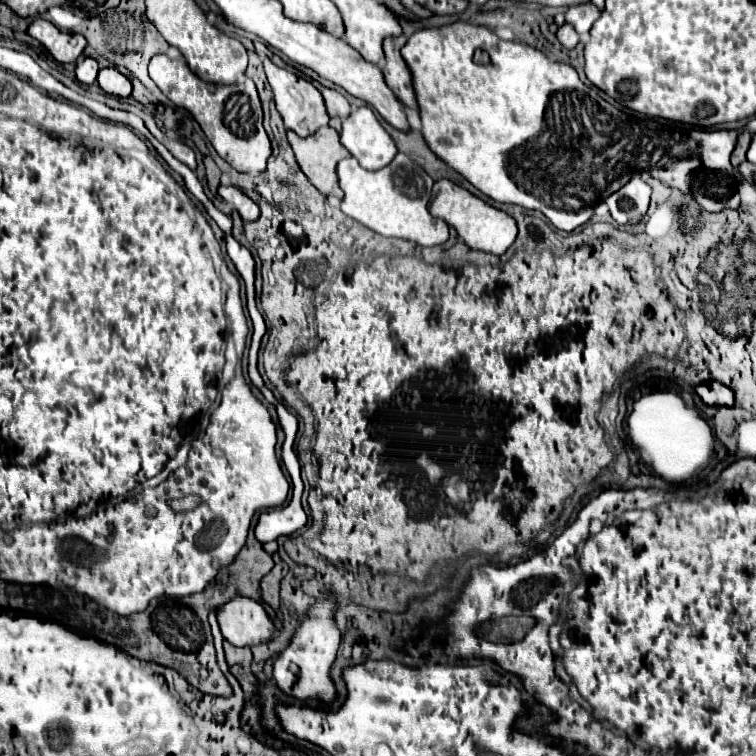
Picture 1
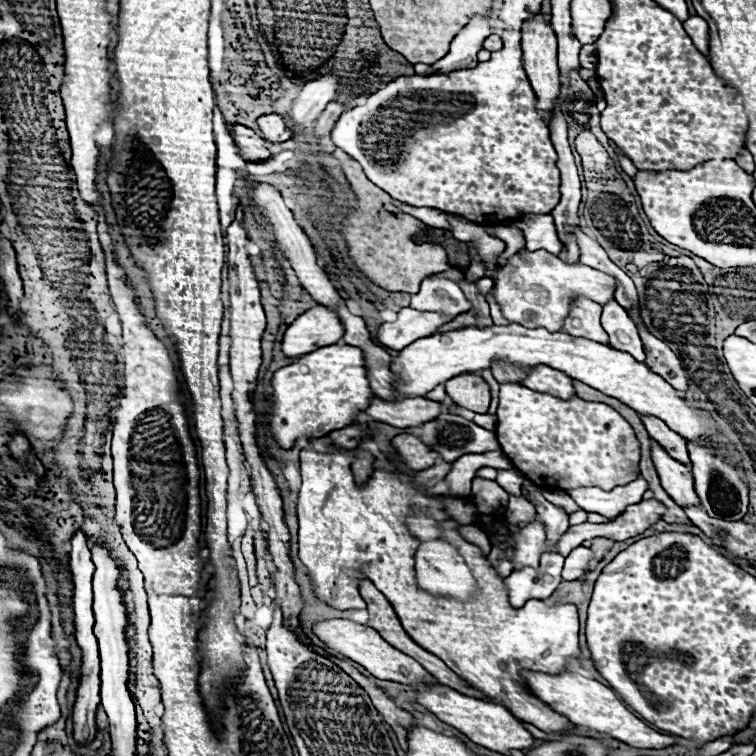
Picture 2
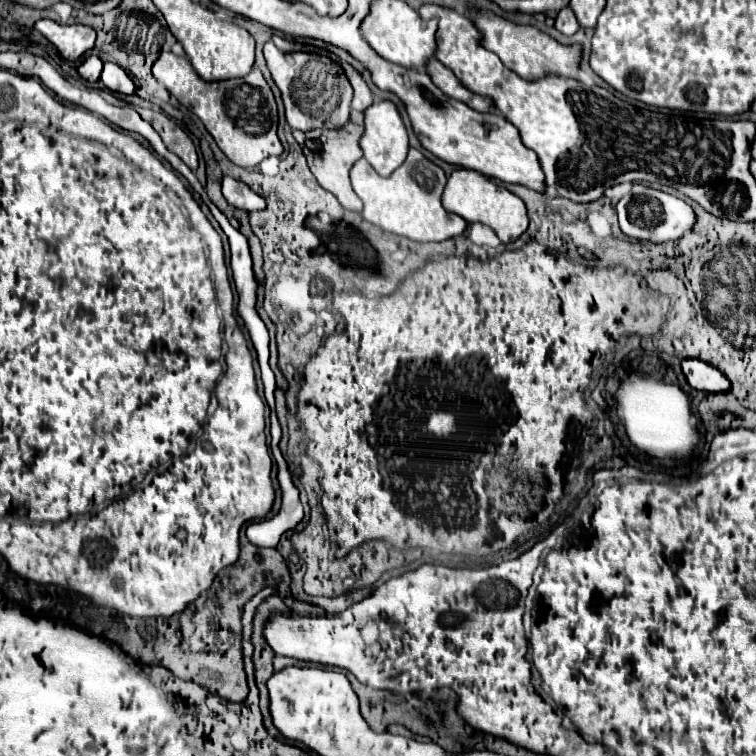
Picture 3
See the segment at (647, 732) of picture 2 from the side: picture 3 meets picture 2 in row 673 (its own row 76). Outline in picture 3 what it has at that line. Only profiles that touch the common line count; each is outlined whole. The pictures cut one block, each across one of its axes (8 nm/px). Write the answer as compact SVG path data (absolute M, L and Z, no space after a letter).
M482 12L474 18L474 24L482 32L482 44L486 50L494 52L506 68L516 72L518 76L526 80L534 80L546 74L558 74L564 78L574 78L578 72L580 62L580 48L578 46L562 46L556 40L552 40L548 34L540 32L532 26L518 26L504 18L498 18L492 12Z

